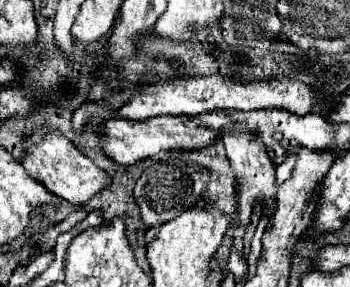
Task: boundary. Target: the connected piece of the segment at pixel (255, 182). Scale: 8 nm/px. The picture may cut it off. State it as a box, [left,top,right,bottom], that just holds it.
[224,132,276,224]

